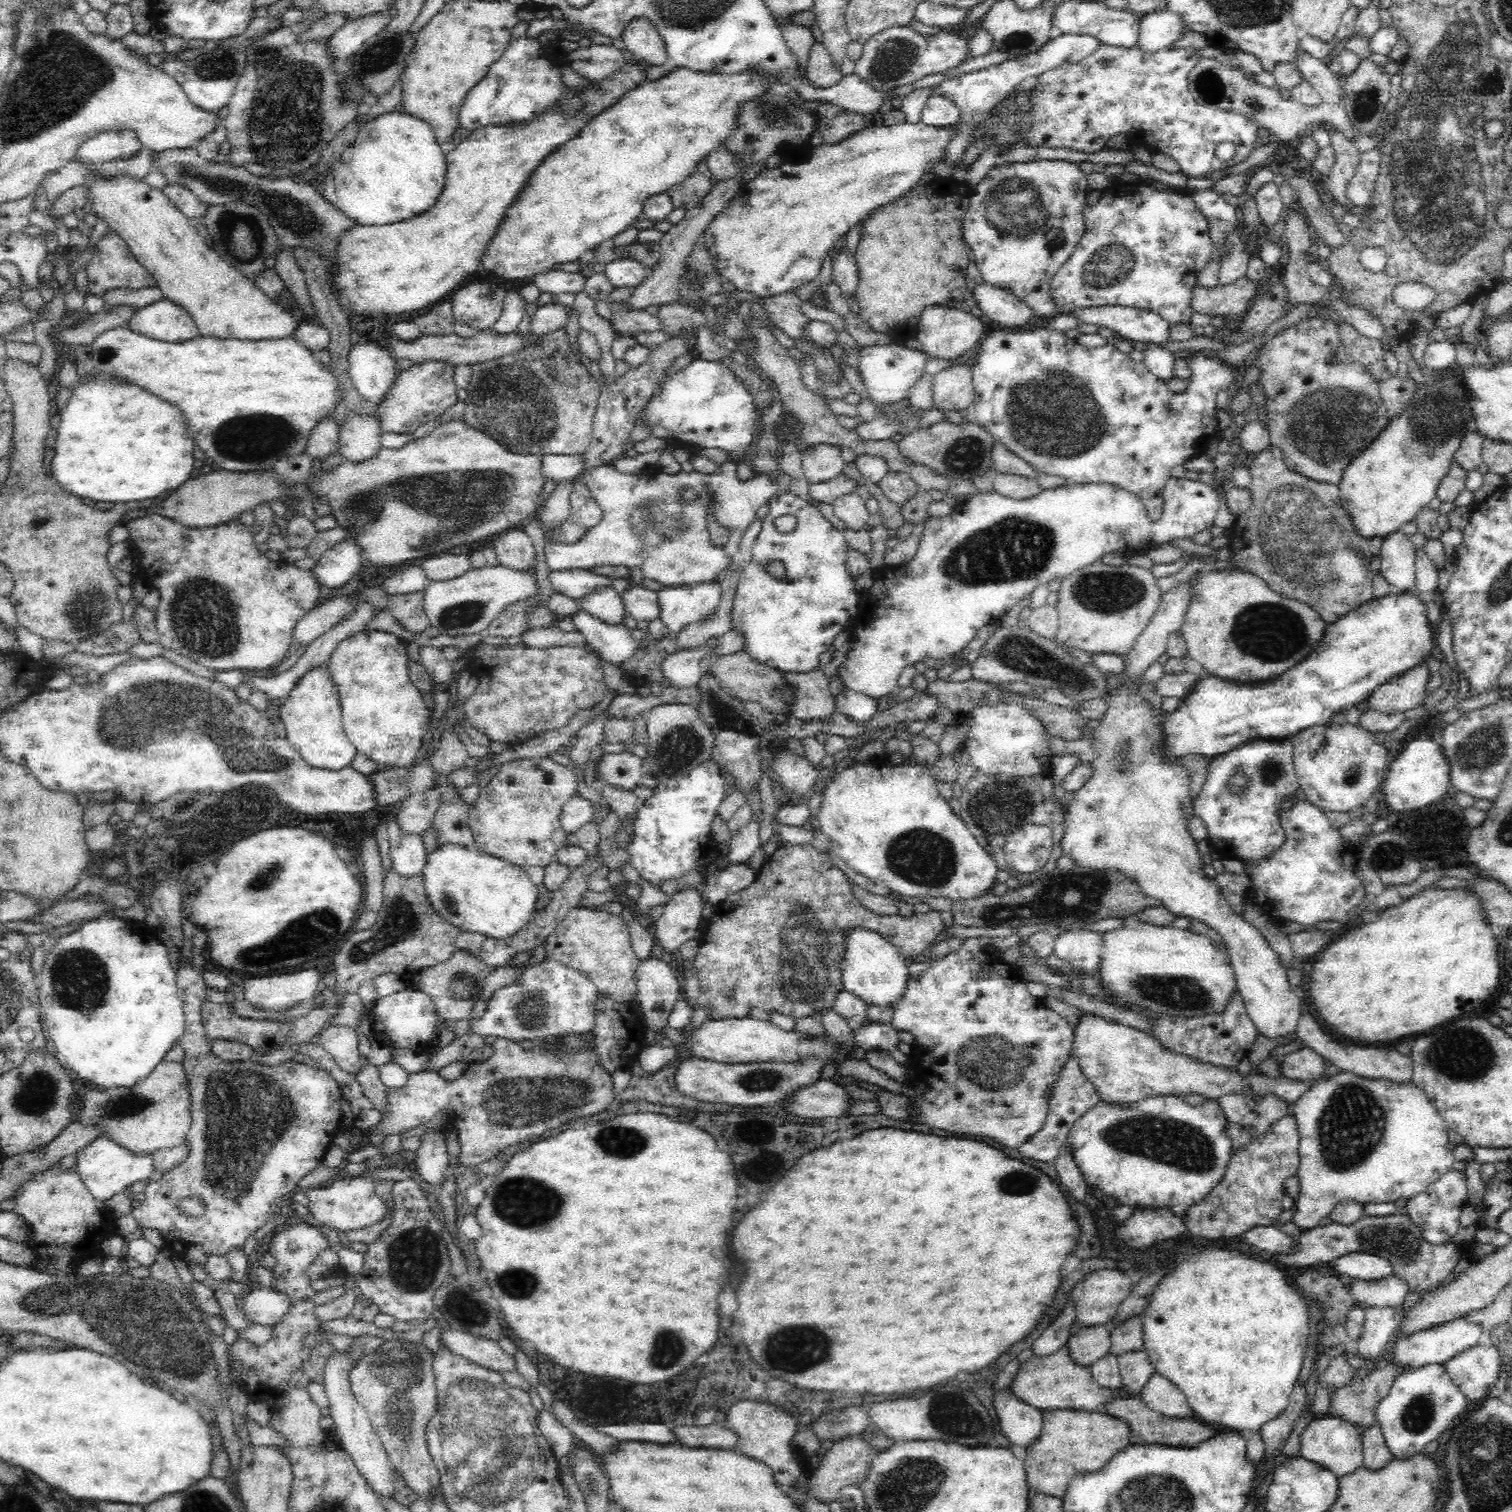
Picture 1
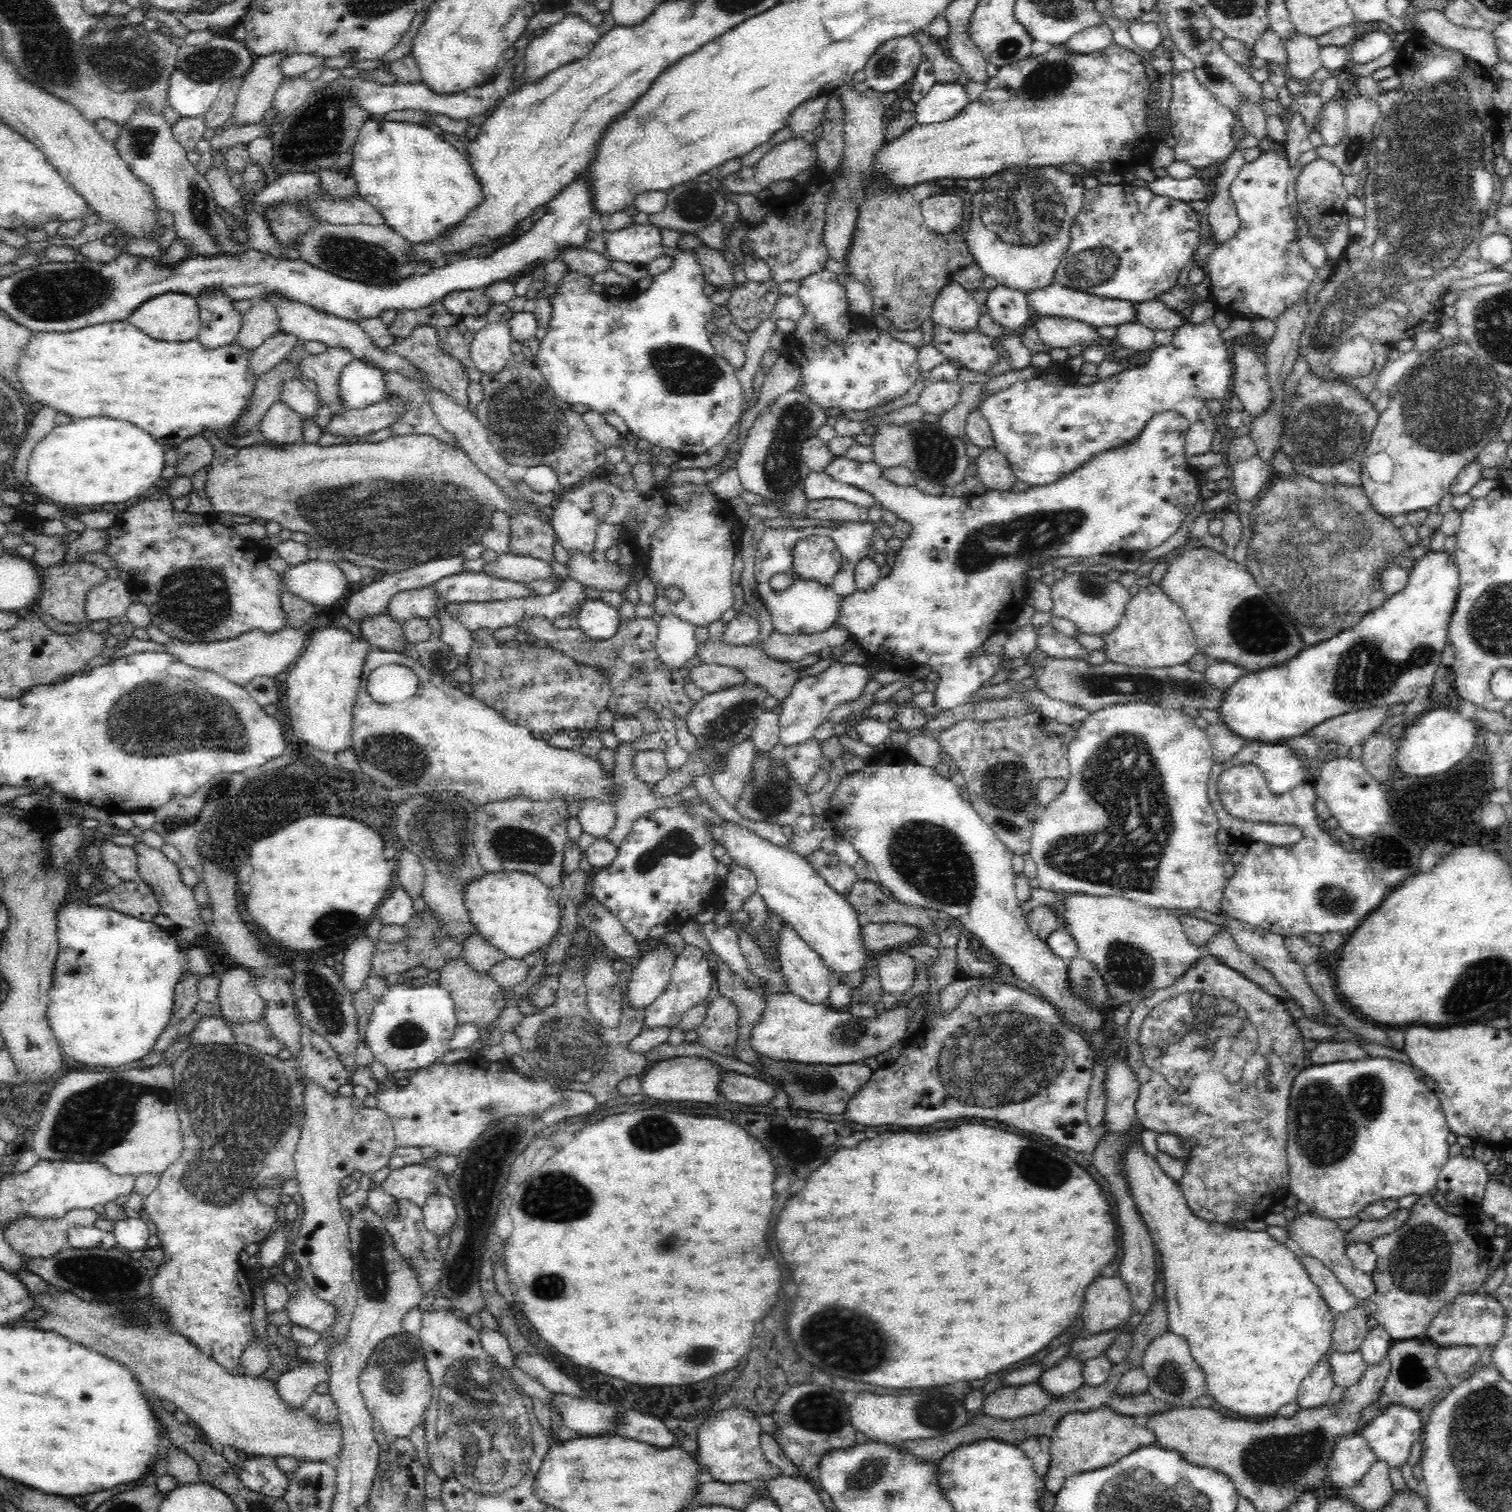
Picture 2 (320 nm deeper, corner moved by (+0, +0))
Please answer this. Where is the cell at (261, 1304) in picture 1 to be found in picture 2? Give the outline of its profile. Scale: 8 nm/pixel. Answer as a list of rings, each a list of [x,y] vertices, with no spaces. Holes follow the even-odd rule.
[[[296,1281],[299,1286],[297,1295],[294,1295],[286,1303],[285,1311],[290,1318],[291,1325],[308,1327],[320,1335],[324,1334],[334,1322],[335,1307],[322,1300],[304,1281]]]

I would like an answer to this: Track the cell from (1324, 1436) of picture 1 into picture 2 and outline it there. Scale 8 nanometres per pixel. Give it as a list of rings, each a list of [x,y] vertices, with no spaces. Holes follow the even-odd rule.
[[[1358,1432],[1343,1434],[1338,1438],[1326,1465],[1328,1480],[1341,1490],[1356,1487],[1378,1461],[1377,1457]]]

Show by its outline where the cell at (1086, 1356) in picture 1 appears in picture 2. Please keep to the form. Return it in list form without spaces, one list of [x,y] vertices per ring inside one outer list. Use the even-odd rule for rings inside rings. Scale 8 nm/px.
[[[1065,1356],[1051,1369],[1043,1371],[1036,1383],[1052,1397],[1060,1400],[1062,1396],[1083,1384],[1083,1364],[1072,1357]]]

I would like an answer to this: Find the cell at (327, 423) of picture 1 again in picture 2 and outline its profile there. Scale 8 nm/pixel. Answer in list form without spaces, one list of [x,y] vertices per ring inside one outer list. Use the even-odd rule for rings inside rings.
[[[303,377],[288,378],[282,382],[280,388],[280,399],[289,406],[294,412],[301,416],[301,419],[312,420],[318,408],[318,396],[306,387],[307,380]]]

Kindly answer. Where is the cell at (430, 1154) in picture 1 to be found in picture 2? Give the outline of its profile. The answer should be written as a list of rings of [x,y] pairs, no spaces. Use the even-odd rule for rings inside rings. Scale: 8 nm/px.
[[[430,1195],[422,1208],[424,1226],[437,1237],[449,1236],[457,1220],[453,1200],[444,1195]]]

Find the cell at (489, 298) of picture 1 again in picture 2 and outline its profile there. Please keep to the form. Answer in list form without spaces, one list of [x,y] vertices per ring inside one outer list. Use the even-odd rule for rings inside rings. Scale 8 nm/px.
[[[482,288],[448,292],[442,302],[450,314],[462,318],[472,314],[487,314],[490,306],[493,305],[492,299],[486,297],[486,293],[482,291]]]

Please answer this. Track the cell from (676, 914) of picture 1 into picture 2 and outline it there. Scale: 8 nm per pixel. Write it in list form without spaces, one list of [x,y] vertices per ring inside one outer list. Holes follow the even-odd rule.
[[[658,948],[642,956],[627,980],[627,997],[630,1006],[645,1009],[653,1004],[670,982],[675,956]]]

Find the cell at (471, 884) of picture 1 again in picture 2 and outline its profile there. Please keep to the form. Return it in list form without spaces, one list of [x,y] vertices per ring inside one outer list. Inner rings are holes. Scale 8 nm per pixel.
[[[516,871],[485,873],[484,876],[465,885],[463,899],[478,935],[497,950],[504,952],[507,958],[524,960],[535,956],[540,953],[540,950],[544,951],[548,948],[556,938],[556,934],[560,932],[561,914],[557,894],[544,885],[539,878],[528,873]]]

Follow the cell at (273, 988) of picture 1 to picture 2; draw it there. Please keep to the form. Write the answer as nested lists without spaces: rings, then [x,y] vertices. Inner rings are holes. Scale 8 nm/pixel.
[[[238,967],[219,976],[217,1004],[228,1025],[244,1024],[262,1016],[267,1002],[258,992],[258,977]]]

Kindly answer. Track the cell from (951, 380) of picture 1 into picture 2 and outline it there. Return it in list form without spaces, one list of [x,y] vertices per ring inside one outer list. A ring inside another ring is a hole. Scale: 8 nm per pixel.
[[[947,381],[927,382],[926,386],[919,395],[917,403],[922,410],[928,414],[944,414],[959,402],[961,383]]]

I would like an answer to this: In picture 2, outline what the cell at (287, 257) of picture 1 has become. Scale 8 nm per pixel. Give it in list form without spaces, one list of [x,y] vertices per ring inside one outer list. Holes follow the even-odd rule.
[[[212,165],[204,172],[204,178],[212,188],[217,205],[229,210],[237,218],[237,221],[241,222],[243,228],[247,228],[246,221],[244,221],[244,207],[242,207],[240,192],[232,185],[230,175],[225,168]]]

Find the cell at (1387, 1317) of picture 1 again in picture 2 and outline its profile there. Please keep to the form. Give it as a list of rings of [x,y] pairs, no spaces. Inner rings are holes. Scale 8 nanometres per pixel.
[[[1359,1350],[1348,1354],[1332,1352],[1330,1363],[1332,1382],[1345,1389],[1358,1384],[1367,1367]]]

